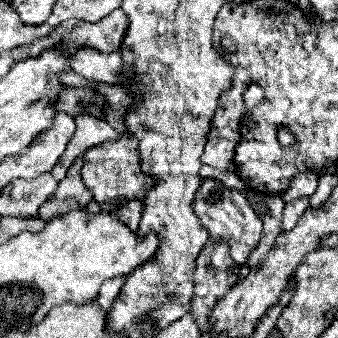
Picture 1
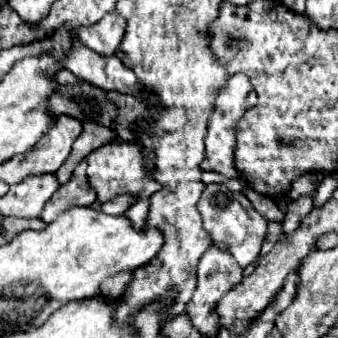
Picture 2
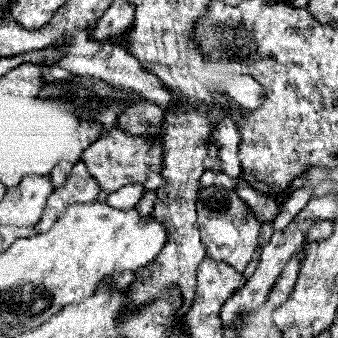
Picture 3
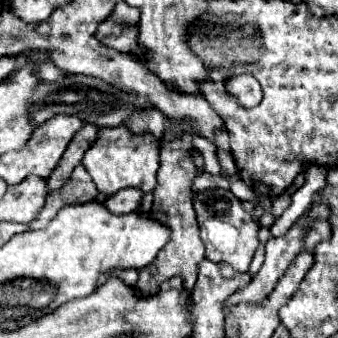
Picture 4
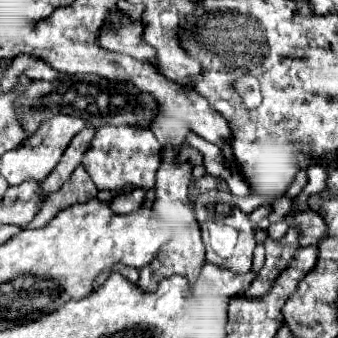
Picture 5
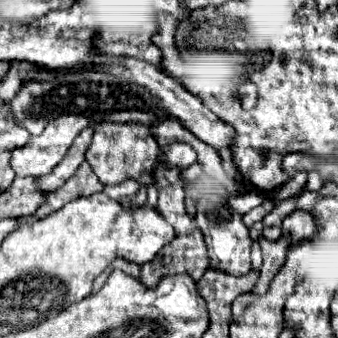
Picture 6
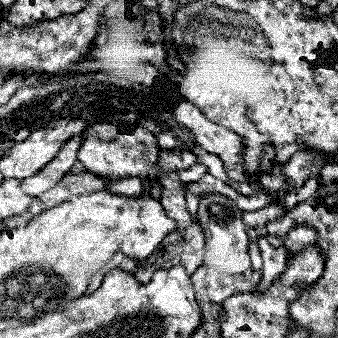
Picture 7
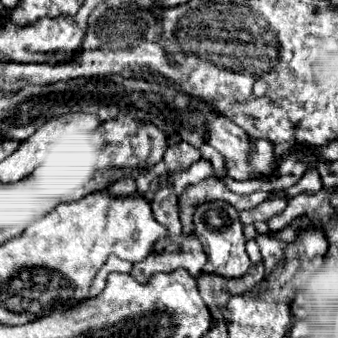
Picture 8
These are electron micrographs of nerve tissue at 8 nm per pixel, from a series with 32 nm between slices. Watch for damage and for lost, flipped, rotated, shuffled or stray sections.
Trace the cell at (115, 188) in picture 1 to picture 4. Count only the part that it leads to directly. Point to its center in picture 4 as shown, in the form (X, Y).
(119, 160)

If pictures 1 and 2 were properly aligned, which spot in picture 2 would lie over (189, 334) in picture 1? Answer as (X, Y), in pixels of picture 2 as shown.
(189, 331)

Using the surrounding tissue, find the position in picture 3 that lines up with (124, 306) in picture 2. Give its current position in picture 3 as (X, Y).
(120, 311)

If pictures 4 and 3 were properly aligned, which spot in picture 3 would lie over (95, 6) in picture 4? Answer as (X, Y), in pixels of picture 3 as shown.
(95, 3)

